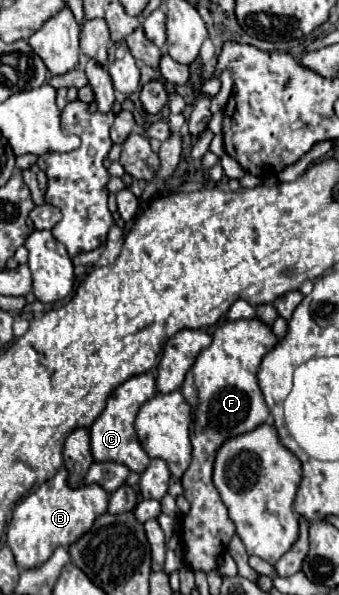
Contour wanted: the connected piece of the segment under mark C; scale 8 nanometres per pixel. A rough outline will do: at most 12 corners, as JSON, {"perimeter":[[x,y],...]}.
{"perimeter":[[151,373],[121,383],[89,429],[93,461],[145,471],[133,421],[155,395]]}

